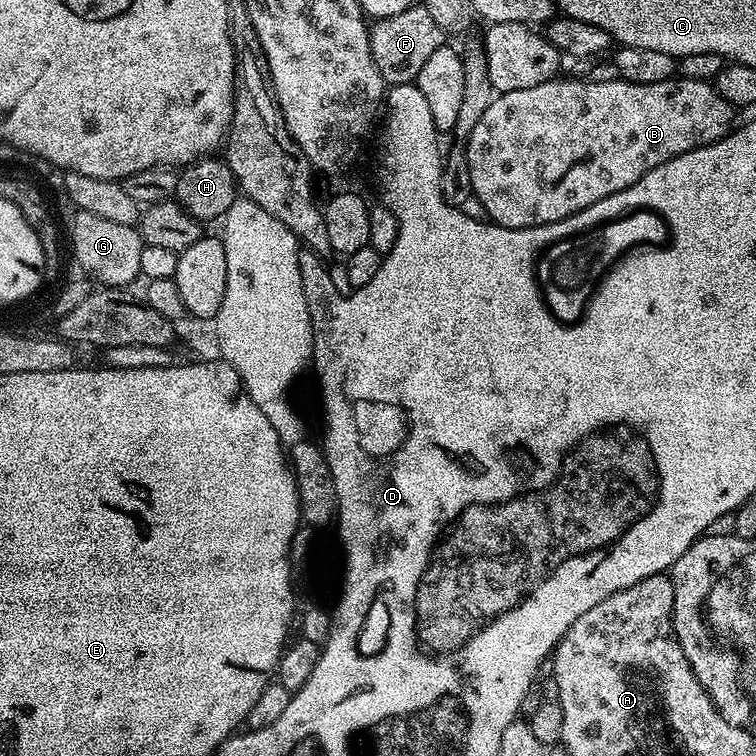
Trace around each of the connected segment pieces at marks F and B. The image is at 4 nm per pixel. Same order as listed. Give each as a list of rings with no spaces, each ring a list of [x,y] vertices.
[[[414,2],[402,14],[387,16],[376,20],[369,27],[370,54],[374,58],[374,66],[378,66],[378,74],[382,74],[385,85],[410,84],[422,70],[426,58],[434,54],[434,50],[442,47],[446,33],[434,26],[434,18],[418,2]]]
[[[557,78],[555,80],[547,80],[542,82],[542,86],[530,86],[530,90],[514,90],[513,92],[501,92],[490,102],[490,106],[486,106],[486,110],[482,114],[482,118],[478,118],[478,122],[472,126],[471,132],[467,133],[468,140],[468,160],[466,159],[466,167],[470,174],[470,182],[472,183],[472,195],[475,203],[480,203],[484,207],[483,215],[487,217],[493,224],[500,224],[503,228],[537,228],[543,224],[553,224],[559,220],[570,218],[574,214],[578,214],[582,210],[586,210],[590,206],[594,206],[594,202],[602,202],[602,198],[606,198],[610,194],[618,194],[622,190],[626,190],[630,186],[634,186],[634,182],[638,182],[638,178],[642,178],[650,170],[654,170],[654,166],[662,166],[662,162],[670,162],[670,158],[678,158],[682,154],[686,154],[690,150],[698,150],[702,146],[710,146],[714,142],[718,142],[723,136],[727,136],[733,131],[732,115],[734,109],[730,102],[726,102],[726,98],[722,98],[722,94],[718,94],[715,83],[706,80],[690,80],[685,78],[673,78],[666,82],[654,82],[653,84],[634,84],[627,79],[624,80],[600,80],[597,84],[579,84],[576,80],[564,80],[565,78]]]

